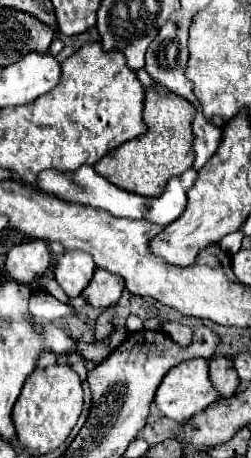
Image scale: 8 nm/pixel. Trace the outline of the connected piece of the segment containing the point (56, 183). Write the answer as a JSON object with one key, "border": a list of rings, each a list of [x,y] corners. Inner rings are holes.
{"border":[[[80,166],[74,172],[58,172],[54,168],[44,170],[44,172],[38,174],[38,182],[36,182],[34,188],[42,194],[50,194],[50,196],[66,200],[70,204],[82,204],[82,206],[106,210],[106,212],[110,212],[112,216],[118,216],[118,218],[148,220],[152,224],[168,226],[174,220],[178,220],[178,216],[182,216],[182,212],[186,208],[186,192],[194,184],[194,180],[196,180],[196,170],[190,168],[182,176],[170,178],[166,190],[160,196],[150,198],[150,196],[140,196],[140,194],[134,194],[134,192],[128,192],[128,190],[122,190],[122,188],[114,186],[112,182],[108,182],[106,178],[96,174],[92,166]]]}

